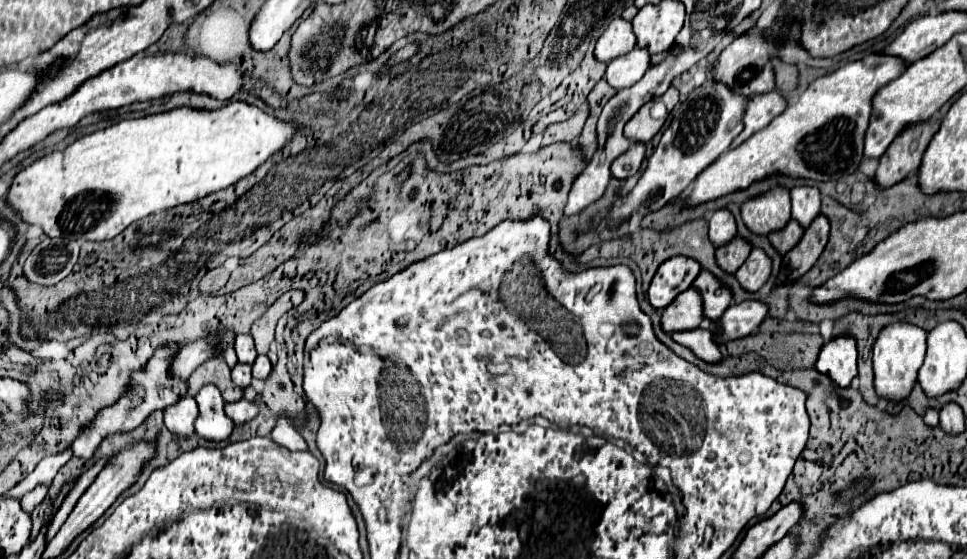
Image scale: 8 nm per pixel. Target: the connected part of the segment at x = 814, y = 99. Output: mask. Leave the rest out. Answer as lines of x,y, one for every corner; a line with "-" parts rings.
871,53
871,55
863,57
861,61
845,63
837,71
815,79
805,89
805,93
799,95
799,99
795,103
787,105
787,109
781,115
777,115
765,129
751,135
737,149
729,149
713,165
709,165
709,169
701,171
701,175
695,179
695,183
687,191
687,195
683,199
683,207
697,207
701,203
715,201
715,199
725,197
729,193
745,191
755,181
763,181
771,175
785,175
785,177
791,177
791,179
833,181
833,179
841,179
841,177
847,177
847,175
855,173
857,167
859,167
861,155
863,155
863,135
865,135
865,129
869,125
871,99
883,85
887,85
889,81
899,77
905,69
907,69
907,65
899,57
887,57
887,55
881,55
881,53

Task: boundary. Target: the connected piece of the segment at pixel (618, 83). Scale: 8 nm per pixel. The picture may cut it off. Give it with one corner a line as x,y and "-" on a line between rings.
635,47
631,53
621,55
607,65
605,79
613,89
619,91
635,85
645,75
647,69
649,69
649,53
645,49

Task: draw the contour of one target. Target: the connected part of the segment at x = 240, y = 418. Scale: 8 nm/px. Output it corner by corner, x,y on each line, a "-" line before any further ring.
241,399
241,401
235,401
235,403
227,403
225,413
233,419
233,423
247,423
259,413
259,407
253,401

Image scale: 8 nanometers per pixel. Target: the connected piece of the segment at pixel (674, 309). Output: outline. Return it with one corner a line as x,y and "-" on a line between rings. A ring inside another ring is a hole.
689,287
681,295
677,295
669,307
665,307
661,315
661,329
665,333
675,333
681,329
695,329
701,321
701,295
697,293
697,289

